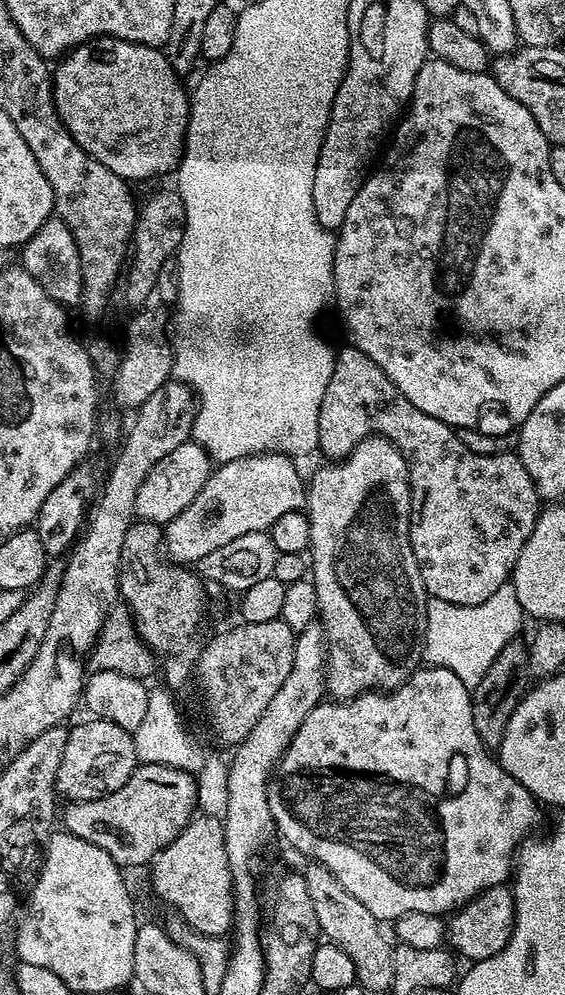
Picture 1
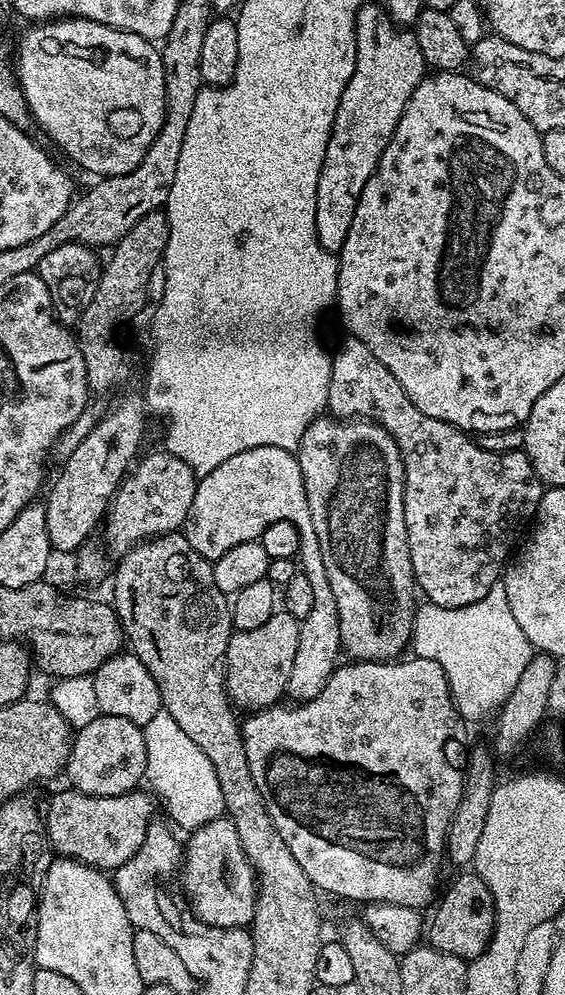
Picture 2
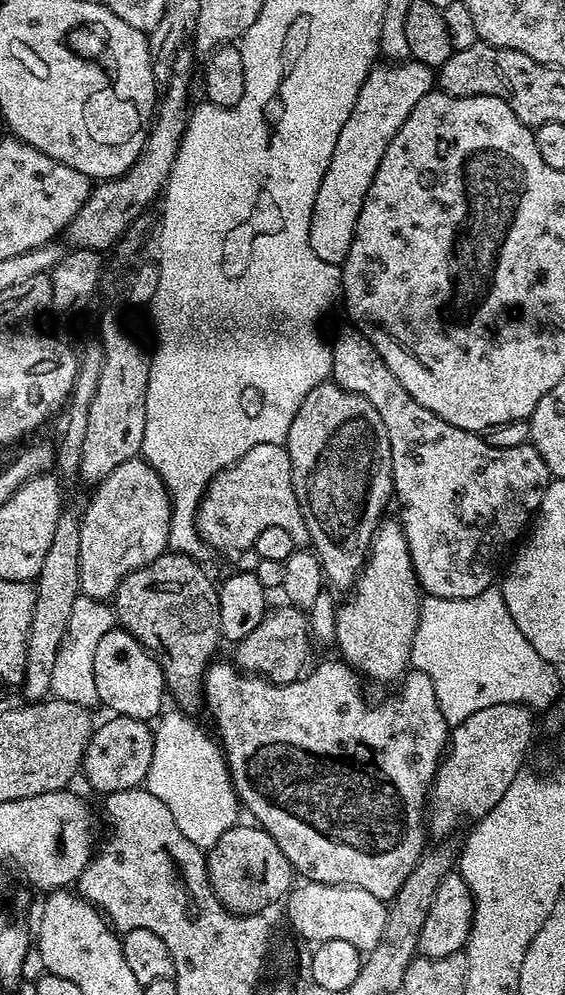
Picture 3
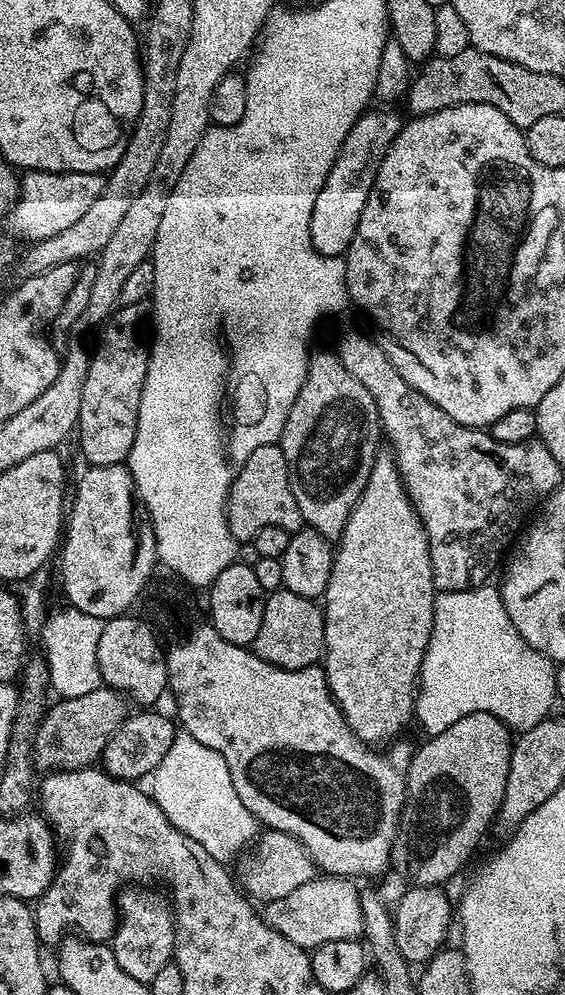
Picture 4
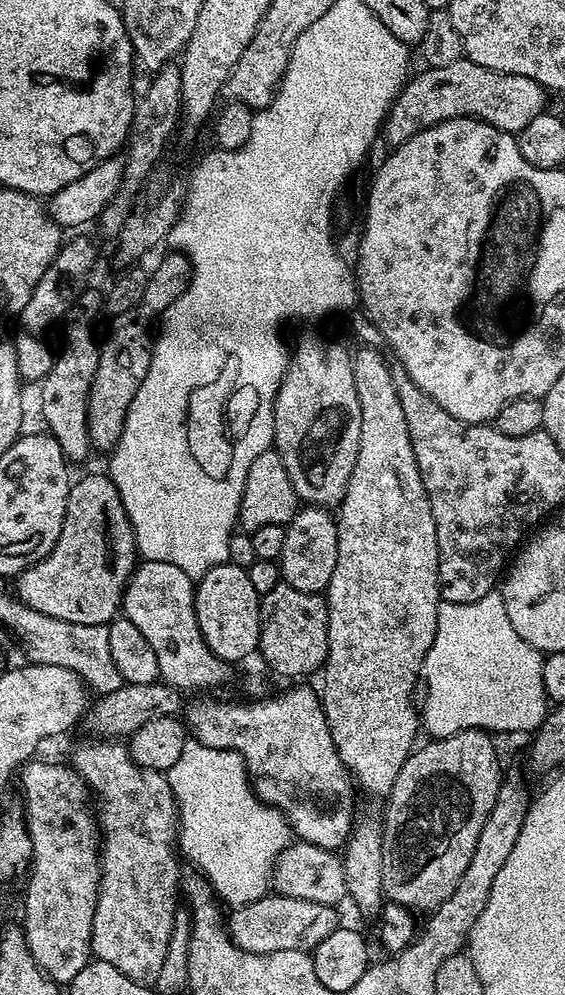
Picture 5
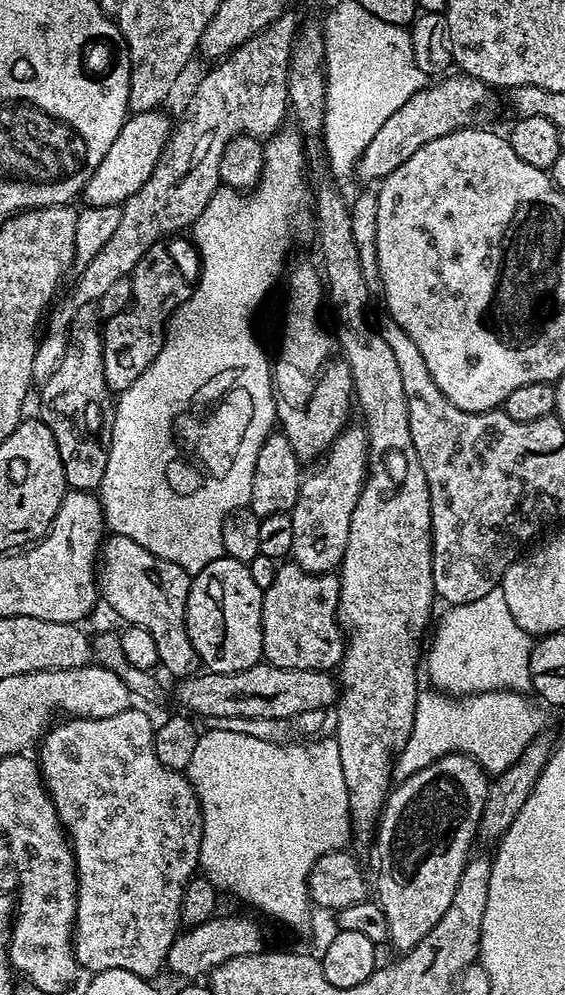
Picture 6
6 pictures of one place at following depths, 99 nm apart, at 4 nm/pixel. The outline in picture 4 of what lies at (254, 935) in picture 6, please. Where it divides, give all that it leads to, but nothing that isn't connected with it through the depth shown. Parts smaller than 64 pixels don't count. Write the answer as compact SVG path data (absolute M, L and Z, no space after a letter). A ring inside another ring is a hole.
M331 874L306 882L306 886L298 886L298 890L286 894L286 898L278 898L277 900L265 903L262 908L264 921L275 932L282 934L282 938L290 938L290 942L294 942L299 948L305 950L317 948L326 942L355 940L363 933L364 923L362 922L362 906L360 905L361 889L359 887L355 888L352 884L355 883L351 879Z

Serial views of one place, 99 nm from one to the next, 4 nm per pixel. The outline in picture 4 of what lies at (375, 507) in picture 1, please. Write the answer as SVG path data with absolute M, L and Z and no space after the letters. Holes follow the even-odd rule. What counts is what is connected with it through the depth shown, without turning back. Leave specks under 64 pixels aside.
M335 351L320 352L308 362L308 373L302 382L302 390L298 390L298 398L294 398L294 406L290 406L290 414L286 418L286 426L279 438L280 449L288 463L288 475L292 477L294 498L298 502L301 521L316 532L321 532L329 542L339 541L366 482L370 478L370 470L381 451L382 429L380 415L374 406L374 398L370 398L370 390L342 366Z

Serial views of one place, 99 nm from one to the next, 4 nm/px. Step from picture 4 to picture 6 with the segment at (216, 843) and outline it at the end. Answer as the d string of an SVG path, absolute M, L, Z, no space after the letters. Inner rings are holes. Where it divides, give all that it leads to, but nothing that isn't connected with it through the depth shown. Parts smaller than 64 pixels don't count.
M212 726L209 732L201 731L186 769L200 800L200 813L204 815L199 871L221 893L229 892L253 904L258 911L304 932L312 924L313 909L308 895L310 870L320 856L341 851L352 836L349 794L338 742L328 738L317 744L275 744L228 728L231 727Z

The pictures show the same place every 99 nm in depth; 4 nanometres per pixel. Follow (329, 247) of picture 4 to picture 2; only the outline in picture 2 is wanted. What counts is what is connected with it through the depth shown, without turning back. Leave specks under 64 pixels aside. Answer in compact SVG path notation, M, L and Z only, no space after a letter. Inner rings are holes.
M366 2L356 15L354 74L350 74L350 82L346 82L346 90L342 90L322 174L318 174L316 233L318 242L328 252L339 253L342 242L346 242L358 198L366 182L370 182L376 163L406 110L406 102L410 102L410 94L414 94L425 75L426 65L422 50L418 50L415 31L401 30L383 3Z

